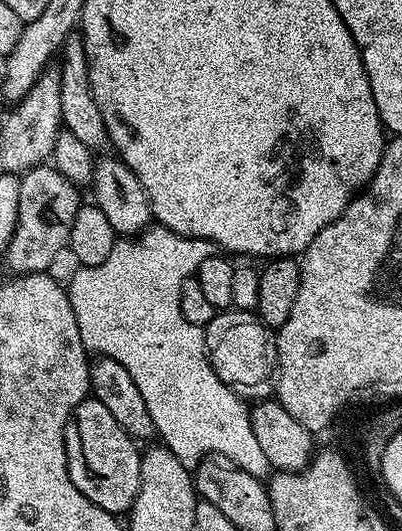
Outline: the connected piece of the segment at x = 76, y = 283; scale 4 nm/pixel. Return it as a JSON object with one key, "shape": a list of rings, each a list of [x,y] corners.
{"shape":[[[155,222],[138,236],[116,239],[105,262],[88,268],[76,267],[65,287],[80,327],[81,342],[88,353],[113,358],[129,370],[133,382],[137,382],[137,390],[141,390],[141,398],[145,398],[145,406],[149,406],[158,439],[163,439],[162,447],[177,454],[177,462],[193,470],[205,459],[226,458],[235,467],[263,478],[272,471],[272,466],[253,434],[248,405],[215,373],[207,354],[204,329],[185,322],[185,314],[181,314],[181,286],[194,277],[205,258],[216,252],[216,245],[210,240],[182,236]]]}

